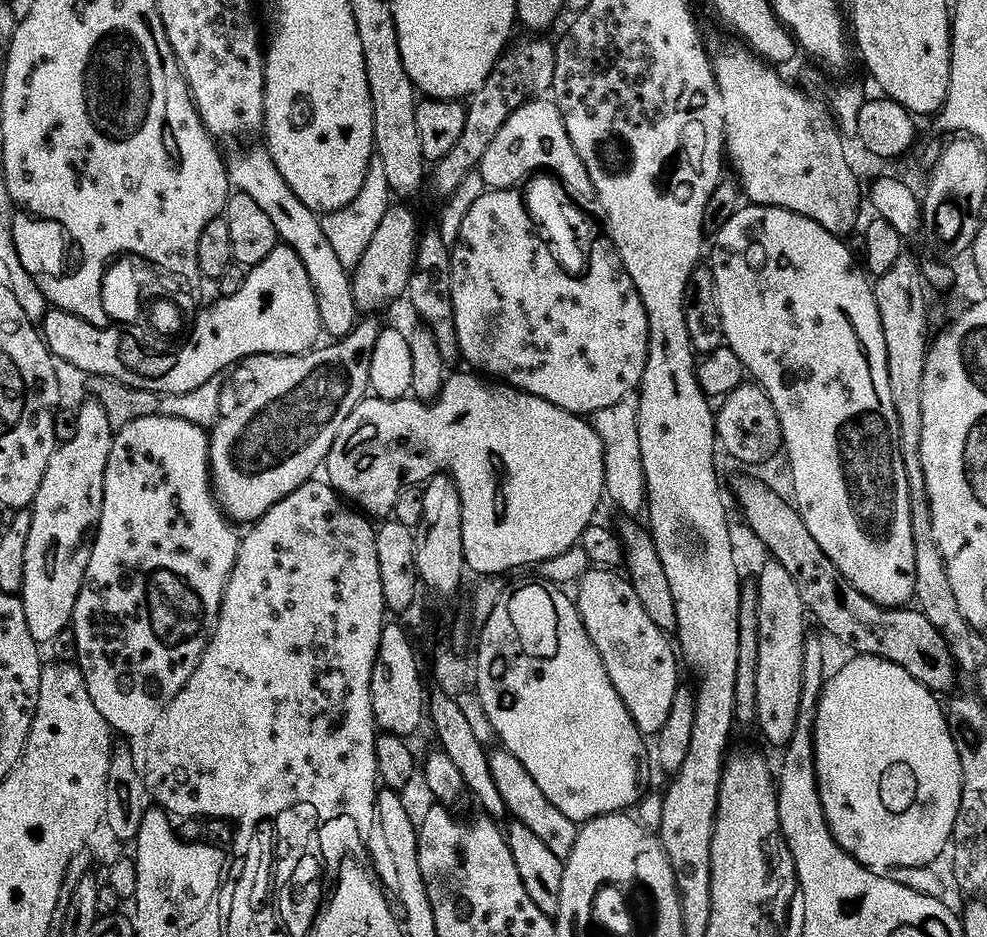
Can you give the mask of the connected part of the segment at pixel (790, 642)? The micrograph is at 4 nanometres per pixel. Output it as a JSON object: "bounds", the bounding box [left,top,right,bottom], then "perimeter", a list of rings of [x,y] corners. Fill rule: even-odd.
{"bounds":[754,559,806,746],"perimeter":[[[768,559],[754,581],[757,584],[757,612],[760,619],[756,724],[770,743],[784,746],[794,733],[798,715],[806,609],[798,594],[798,586],[794,586],[794,578],[790,578],[790,574],[786,574],[786,566],[776,560]]]}

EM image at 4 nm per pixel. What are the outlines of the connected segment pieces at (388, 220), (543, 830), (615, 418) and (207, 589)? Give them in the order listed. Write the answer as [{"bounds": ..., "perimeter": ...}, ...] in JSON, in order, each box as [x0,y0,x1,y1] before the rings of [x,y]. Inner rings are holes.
[{"bounds":[351,203,422,314],"perimeter":[[[393,203],[384,216],[374,226],[374,234],[370,234],[370,242],[362,250],[362,258],[351,269],[352,293],[357,309],[364,314],[376,314],[408,291],[408,279],[416,257],[416,241],[422,231],[422,225],[416,216],[407,208],[407,203]]]},{"bounds":[487,750,577,858],"perimeter":[[[492,750],[487,755],[490,774],[494,776],[494,783],[498,785],[498,794],[502,794],[502,802],[506,802],[509,817],[515,823],[527,826],[554,854],[562,858],[568,856],[570,850],[574,850],[577,821],[566,818],[566,814],[562,814],[562,810],[558,810],[558,806],[554,806],[554,802],[550,802],[550,798],[542,794],[542,790],[538,790],[538,782],[534,782],[534,778],[526,774],[526,766],[522,766],[522,762],[514,758],[514,754]]]},{"bounds":[592,393,646,516],"perimeter":[[[628,393],[612,406],[593,413],[592,425],[604,446],[604,488],[608,498],[628,516],[645,507],[646,489],[641,468],[637,428],[637,393]]]},{"bounds":[70,414,241,737],"perimeter":[[[161,414],[134,418],[121,428],[115,429],[110,458],[106,462],[104,475],[104,497],[100,521],[96,523],[96,535],[92,538],[92,553],[86,566],[84,585],[80,587],[78,598],[74,602],[70,636],[76,639],[75,663],[84,676],[90,694],[90,702],[98,709],[98,714],[106,718],[109,729],[113,733],[121,732],[124,736],[147,737],[149,730],[158,722],[158,718],[166,710],[168,703],[186,686],[190,674],[194,674],[194,666],[198,666],[200,656],[206,650],[208,640],[212,636],[214,626],[218,622],[218,614],[222,606],[222,594],[226,590],[226,582],[234,570],[236,555],[240,549],[241,533],[236,533],[237,525],[224,515],[216,503],[216,493],[212,491],[210,465],[208,462],[209,433],[203,432],[200,424],[187,421],[186,418],[168,417]]]}]

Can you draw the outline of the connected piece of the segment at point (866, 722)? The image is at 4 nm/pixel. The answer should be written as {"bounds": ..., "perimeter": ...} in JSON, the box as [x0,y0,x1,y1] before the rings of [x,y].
{"bounds":[813,654,962,874],"perimeter":[[[856,654],[846,666],[833,676],[827,677],[817,702],[817,716],[813,726],[813,762],[816,764],[816,785],[822,802],[824,817],[831,830],[833,838],[856,859],[862,866],[871,868],[881,874],[889,868],[898,866],[931,865],[932,860],[940,856],[940,851],[949,847],[952,839],[954,818],[958,814],[958,802],[962,790],[962,766],[958,762],[958,750],[948,727],[948,717],[942,704],[939,704],[937,693],[931,692],[918,678],[906,674],[902,666],[877,656],[862,656]]]}

